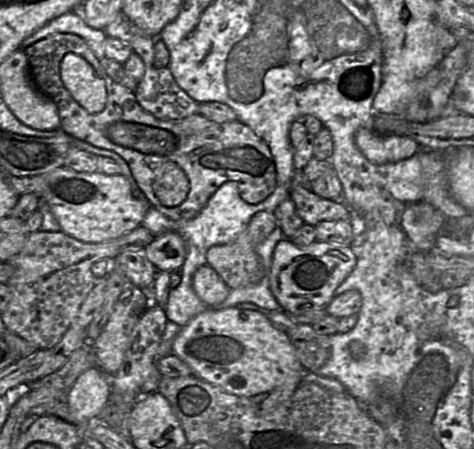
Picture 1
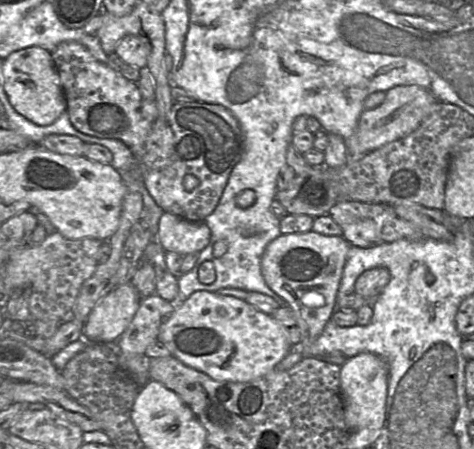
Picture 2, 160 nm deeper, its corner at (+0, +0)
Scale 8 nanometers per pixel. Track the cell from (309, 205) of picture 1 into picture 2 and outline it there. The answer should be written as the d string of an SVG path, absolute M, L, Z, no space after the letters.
M340 201L328 215L341 227L342 237L356 247L372 247L383 242L383 226L397 218L390 204L357 201Z

